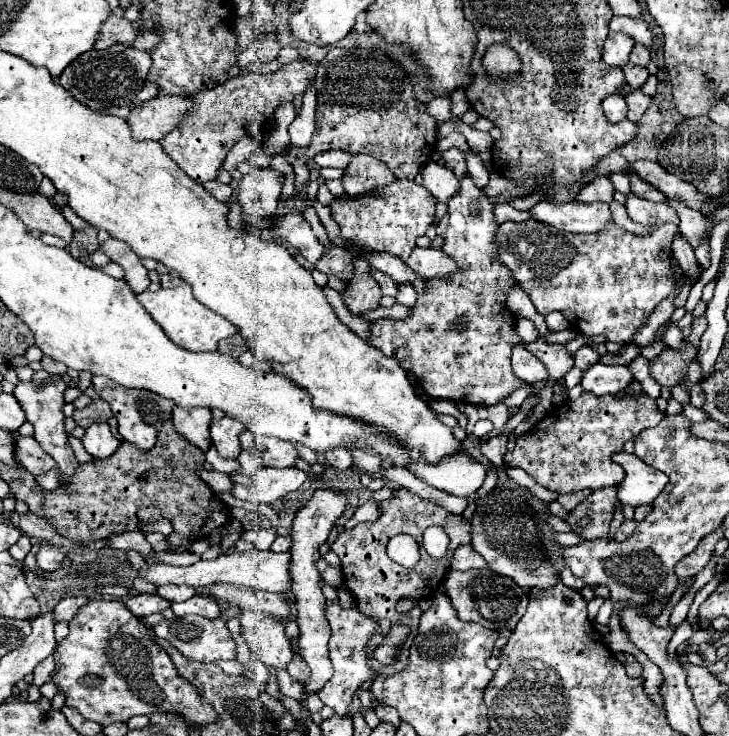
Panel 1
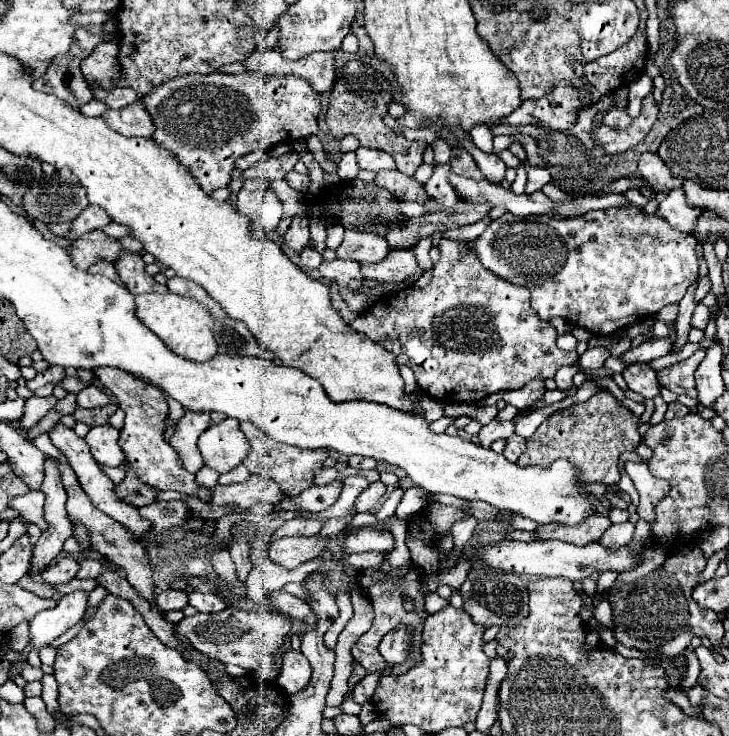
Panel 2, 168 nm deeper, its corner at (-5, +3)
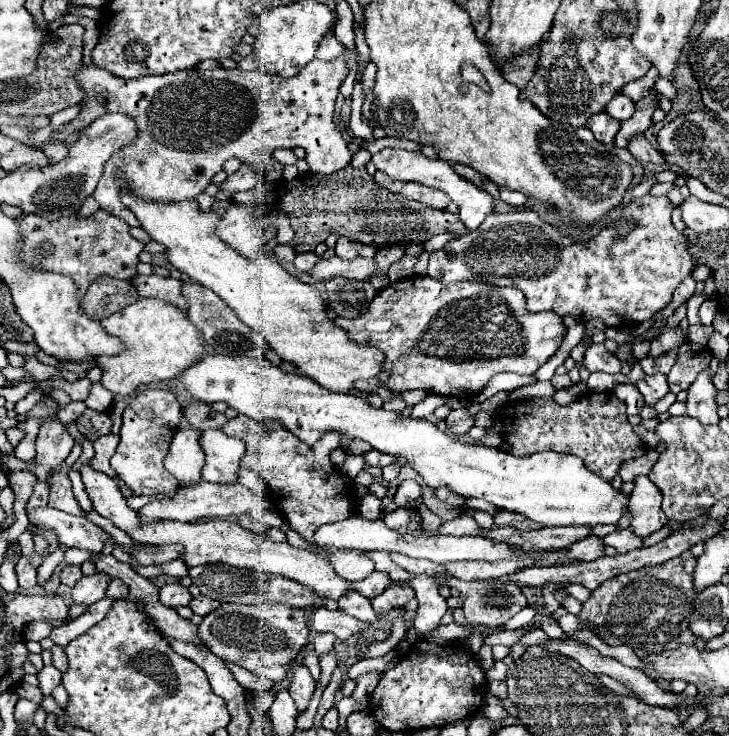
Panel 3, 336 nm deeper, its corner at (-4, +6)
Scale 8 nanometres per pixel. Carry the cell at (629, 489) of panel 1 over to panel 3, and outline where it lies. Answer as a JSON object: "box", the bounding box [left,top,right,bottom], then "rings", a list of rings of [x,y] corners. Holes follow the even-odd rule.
{"box":[630,475,668,539],"rings":[[[646,475],[636,477],[634,491],[630,495],[630,513],[632,513],[630,529],[634,531],[634,535],[644,539],[668,523],[668,517],[664,515],[660,505],[662,505],[660,489]]]}

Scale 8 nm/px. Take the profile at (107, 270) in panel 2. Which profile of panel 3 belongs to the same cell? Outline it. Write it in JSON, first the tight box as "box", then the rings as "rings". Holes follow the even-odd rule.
{"box":[81,277,138,321],"rings":[[[104,277],[90,285],[81,310],[92,319],[101,321],[132,305],[134,301],[138,301],[138,293],[130,281],[116,281],[112,277]]]}

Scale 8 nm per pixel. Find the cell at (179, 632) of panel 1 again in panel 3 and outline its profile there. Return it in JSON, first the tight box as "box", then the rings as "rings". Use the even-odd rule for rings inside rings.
{"box":[198,603,308,683],"rings":[[[222,603],[216,611],[204,617],[198,627],[198,637],[208,643],[212,653],[220,659],[232,661],[260,677],[280,683],[286,679],[290,665],[308,643],[308,631],[306,611],[300,607],[288,607],[282,603]]]}

